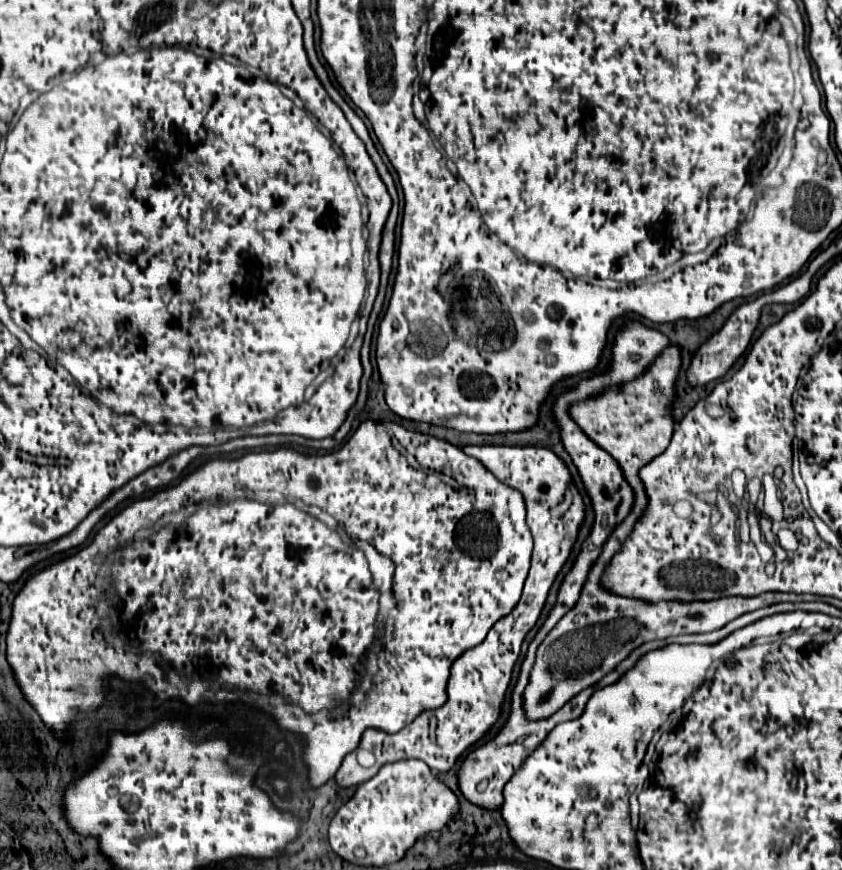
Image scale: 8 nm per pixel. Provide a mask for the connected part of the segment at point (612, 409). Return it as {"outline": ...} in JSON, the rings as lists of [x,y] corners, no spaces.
{"outline":[[[669,345],[647,367],[647,371],[637,375],[633,381],[623,385],[609,385],[599,395],[587,397],[585,401],[573,403],[569,407],[569,415],[577,427],[617,461],[631,489],[643,491],[643,483],[639,483],[637,471],[653,457],[661,455],[671,441],[675,423],[669,417],[669,403],[673,399],[673,383],[677,379],[679,365],[679,347]]]}

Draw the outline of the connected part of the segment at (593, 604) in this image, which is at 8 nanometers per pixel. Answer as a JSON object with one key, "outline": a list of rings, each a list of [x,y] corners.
{"outline":[[[631,507],[629,515],[613,529],[607,543],[601,549],[601,557],[589,569],[581,597],[575,607],[561,617],[561,621],[547,633],[537,649],[535,665],[531,669],[529,685],[523,691],[523,711],[527,721],[541,721],[557,713],[567,701],[571,701],[579,691],[595,685],[603,675],[615,669],[633,649],[653,639],[667,639],[683,633],[707,633],[727,625],[731,619],[771,605],[779,601],[799,601],[797,595],[789,593],[765,593],[759,597],[723,597],[719,601],[697,601],[691,605],[681,605],[679,601],[661,601],[659,605],[647,605],[645,601],[631,601],[627,597],[615,597],[599,585],[599,577],[611,553],[619,549],[623,537],[631,533],[631,525],[637,519],[637,509]]]}

